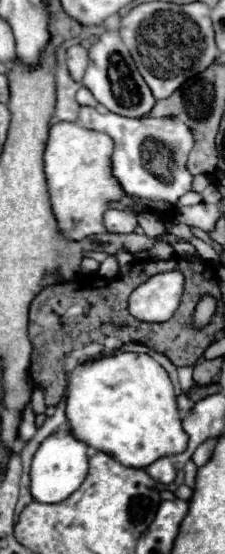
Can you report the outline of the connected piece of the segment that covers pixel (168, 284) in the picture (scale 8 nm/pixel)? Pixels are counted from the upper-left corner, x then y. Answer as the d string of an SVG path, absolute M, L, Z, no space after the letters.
M163 272L151 276L129 296L129 312L141 322L167 322L179 308L181 294L181 272Z

